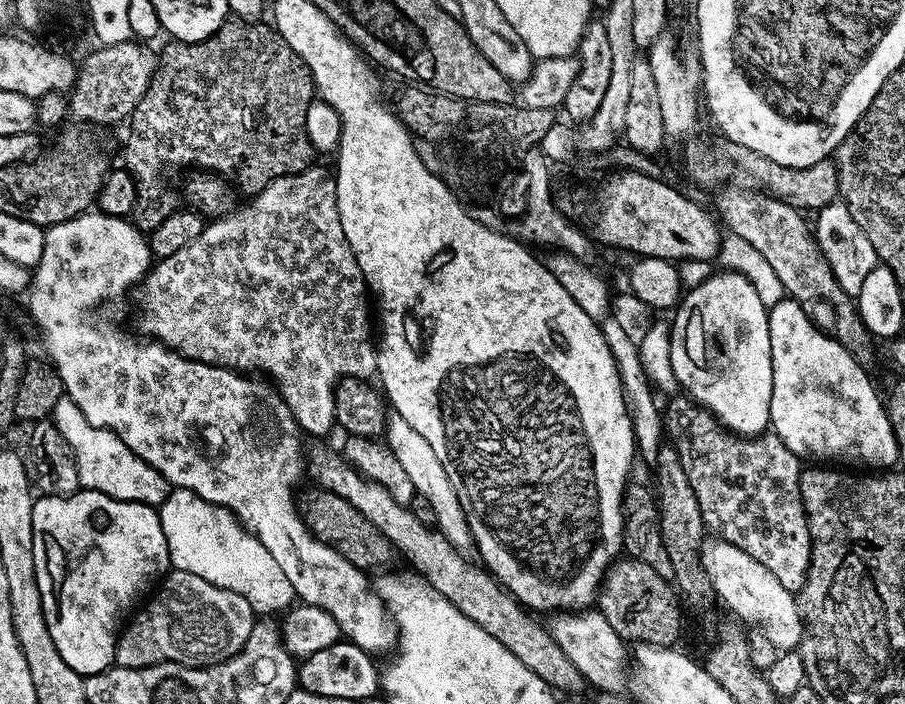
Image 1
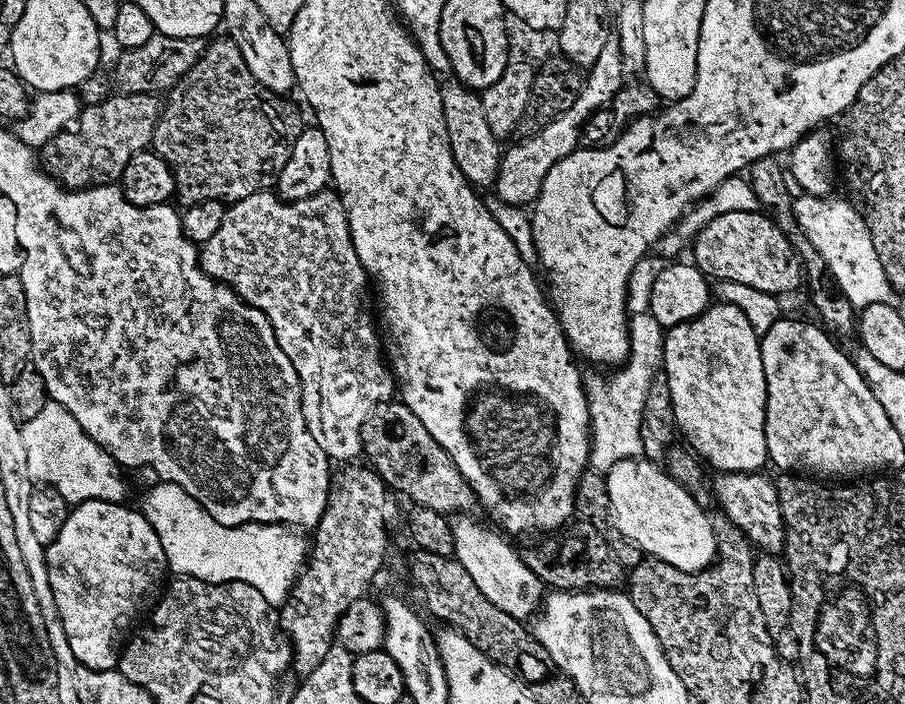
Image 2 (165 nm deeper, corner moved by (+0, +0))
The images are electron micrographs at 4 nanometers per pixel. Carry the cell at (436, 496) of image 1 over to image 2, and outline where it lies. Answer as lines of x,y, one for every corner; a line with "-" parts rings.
458,514
451,519
455,544
454,559
465,567
467,574
477,583
478,590
482,591
498,610
505,611
518,621
525,621
535,610
537,613
541,605
543,583
526,566
521,553
518,550
516,552
501,533
498,535
464,515

